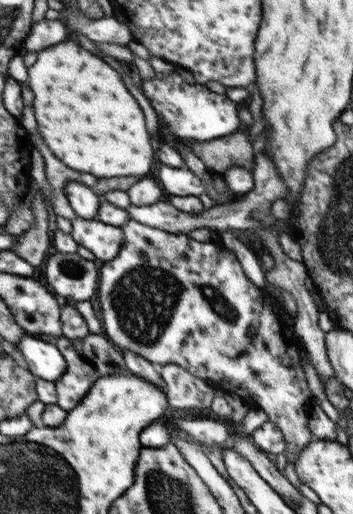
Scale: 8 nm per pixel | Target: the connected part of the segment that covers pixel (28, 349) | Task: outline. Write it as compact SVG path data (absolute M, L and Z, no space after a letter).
M26 333L20 338L17 348L23 357L22 364L29 369L29 372L34 373L36 378L55 382L68 370L66 357L62 355L62 351L58 348L58 345L53 345L43 338L39 340L38 337L29 336Z

